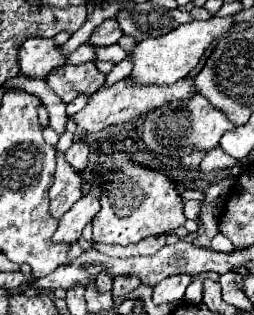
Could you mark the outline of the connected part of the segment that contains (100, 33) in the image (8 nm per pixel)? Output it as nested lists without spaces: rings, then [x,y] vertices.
[[[106,19],[106,21],[90,35],[90,43],[92,43],[92,45],[106,47],[106,45],[118,43],[118,39],[120,39],[122,35],[124,35],[124,33],[120,31],[116,19]]]

